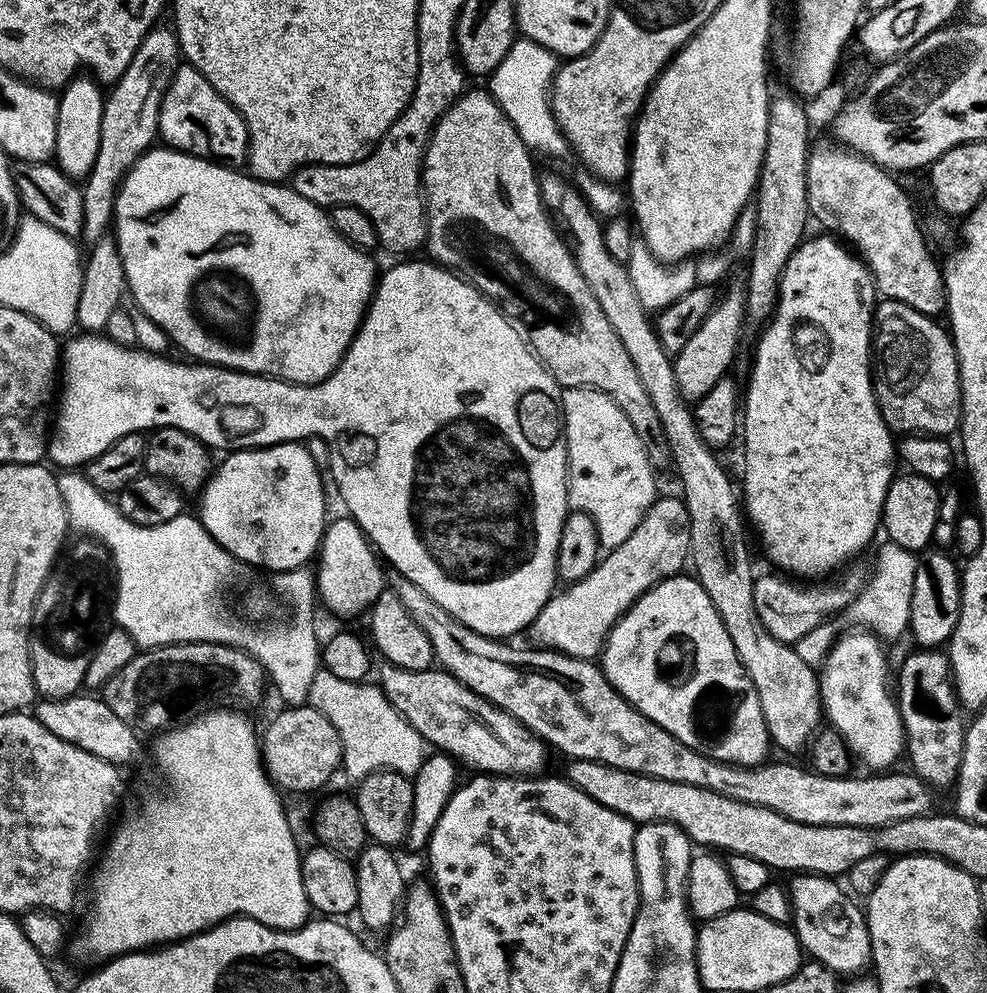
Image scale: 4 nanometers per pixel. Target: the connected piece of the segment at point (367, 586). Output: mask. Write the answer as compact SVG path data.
M351 518L336 520L327 525L324 529L324 539L321 540L318 549L318 561L320 560L320 569L317 567L314 572L314 588L324 599L324 604L332 612L337 612L340 616L356 616L360 611L371 609L373 602L386 591L386 572L380 566L382 565L378 553L370 543L364 532L357 526L356 521Z

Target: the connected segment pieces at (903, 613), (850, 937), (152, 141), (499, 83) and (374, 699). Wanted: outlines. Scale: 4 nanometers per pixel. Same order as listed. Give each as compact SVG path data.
M891 542L876 552L876 565L867 577L864 588L854 598L854 602L846 609L849 625L859 626L880 637L881 641L891 642L908 631L910 622L910 598L914 594L914 574L918 574L917 553L906 550Z
M812 872L796 874L787 881L788 897L792 903L790 927L800 940L801 949L808 952L817 964L825 964L831 972L841 977L855 977L864 967L872 964L872 939L868 933L868 922L865 913L839 888L837 881L830 876L816 876Z
M157 26L146 34L142 46L134 54L126 74L111 85L104 98L102 130L98 138L98 158L82 184L82 240L88 246L96 244L109 231L116 190L124 175L136 165L136 160L157 143L160 127L158 114L162 98L182 63L180 43L171 27Z
M517 38L510 50L506 50L506 58L502 58L500 65L492 71L490 91L506 118L510 118L514 130L518 130L526 147L533 153L541 152L544 156L560 160L564 155L569 155L570 149L568 139L562 134L552 113L550 93L557 67L558 57L555 52L546 50L546 46L533 40Z
M320 668L307 685L306 692L309 707L325 714L339 730L339 738L343 742L341 767L352 782L362 781L379 769L396 771L411 778L421 768L426 755L423 737L397 712L377 683L343 681Z

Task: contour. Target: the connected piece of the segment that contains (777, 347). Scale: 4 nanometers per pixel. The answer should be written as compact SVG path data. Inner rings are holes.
M820 235L824 236L816 236L813 240L812 237L805 239L790 258L790 262L786 262L786 270L780 279L780 295L776 297L776 310L772 313L772 319L763 325L764 333L756 344L756 357L752 360L752 373L748 376L748 384L746 380L746 395L742 400L742 436L744 432L742 508L747 519L751 523L752 520L756 523L756 532L764 543L765 554L780 567L777 569L781 573L791 574L796 578L824 578L843 569L849 562L855 561L852 559L875 538L876 532L878 536L886 494L894 479L892 459L895 461L898 456L893 433L876 405L874 373L870 367L872 314L878 303L876 284L872 280L868 265L855 251L849 250L839 239L831 235Z

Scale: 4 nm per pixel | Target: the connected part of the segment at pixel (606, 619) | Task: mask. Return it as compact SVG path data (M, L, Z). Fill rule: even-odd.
M661 495L650 506L650 510L638 522L634 534L622 542L622 546L611 549L599 561L592 572L586 574L575 583L569 583L565 592L557 591L544 603L540 613L534 617L526 629L527 643L540 650L561 652L573 656L576 660L595 661L604 651L604 642L608 639L608 632L617 620L628 611L629 606L643 592L649 592L655 584L660 584L670 576L677 575L680 568L690 556L690 518L683 499Z

